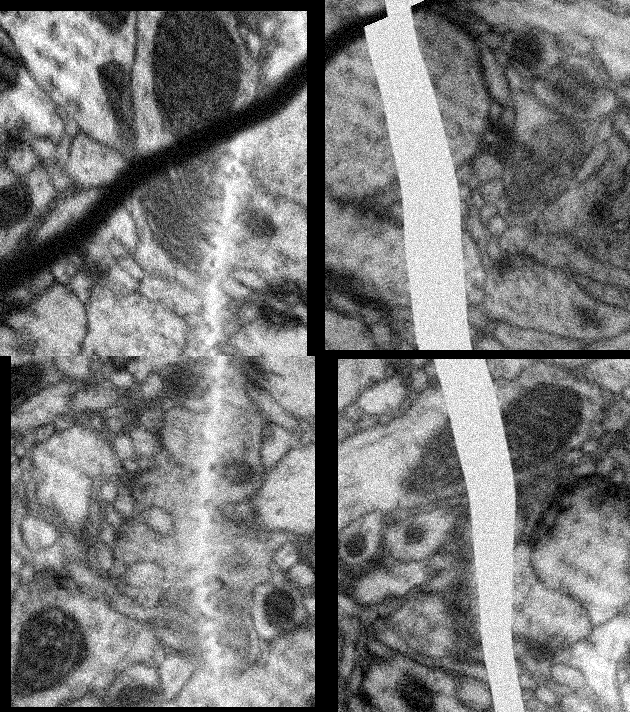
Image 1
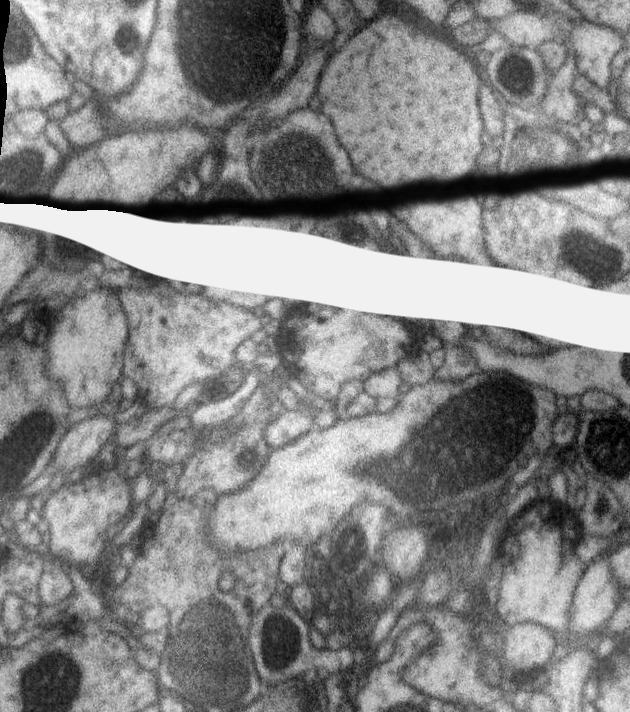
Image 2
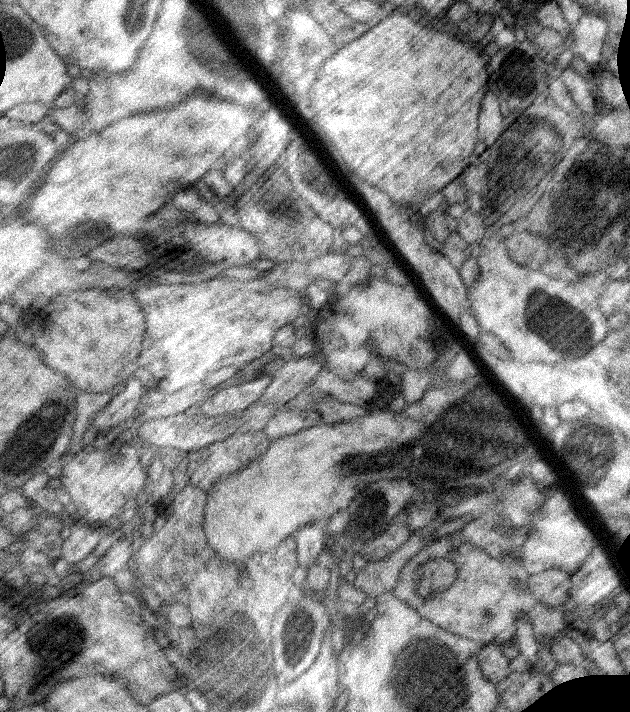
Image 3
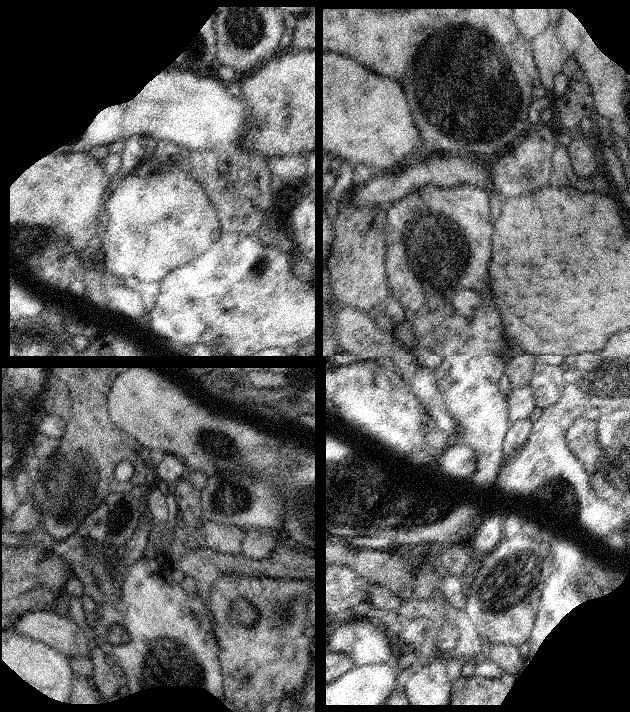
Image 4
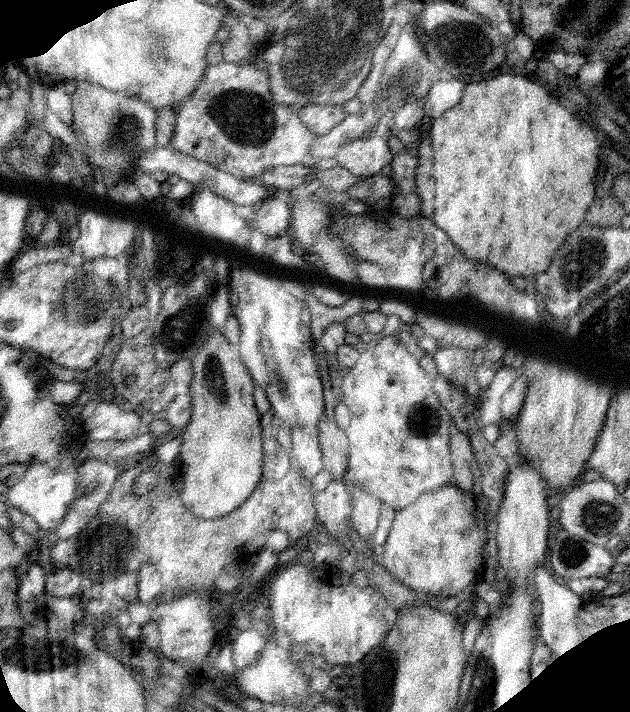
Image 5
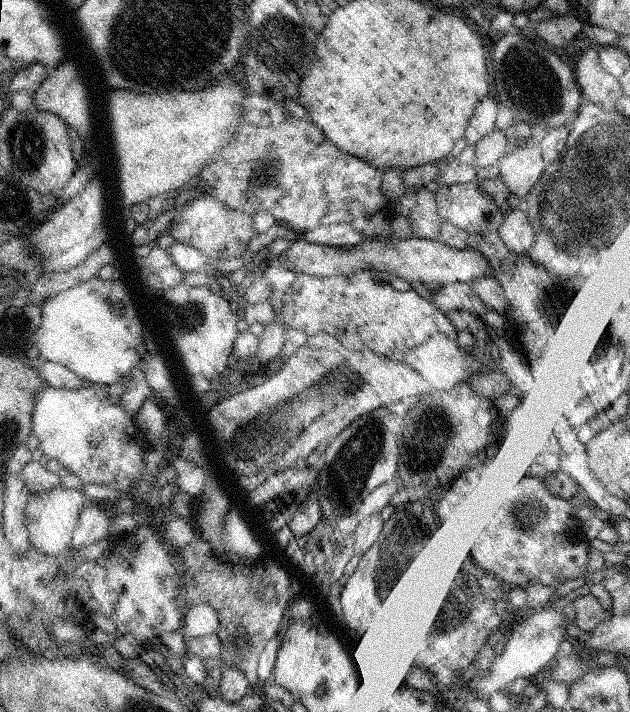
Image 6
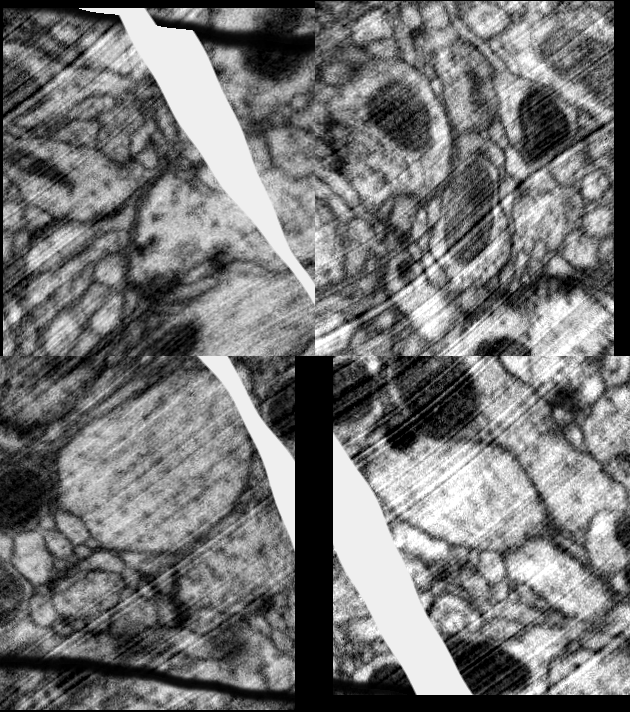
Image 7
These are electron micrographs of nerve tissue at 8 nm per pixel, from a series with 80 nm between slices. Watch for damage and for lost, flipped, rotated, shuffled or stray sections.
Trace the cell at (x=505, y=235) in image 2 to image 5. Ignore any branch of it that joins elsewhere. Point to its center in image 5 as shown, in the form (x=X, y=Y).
(x=229, y=123)

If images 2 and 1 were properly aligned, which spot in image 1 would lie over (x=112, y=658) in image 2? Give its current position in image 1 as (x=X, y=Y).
(x=107, y=614)

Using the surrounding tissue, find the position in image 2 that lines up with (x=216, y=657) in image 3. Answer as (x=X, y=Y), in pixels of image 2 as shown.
(x=193, y=652)

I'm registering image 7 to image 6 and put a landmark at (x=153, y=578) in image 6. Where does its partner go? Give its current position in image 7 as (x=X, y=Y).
(x=165, y=221)

